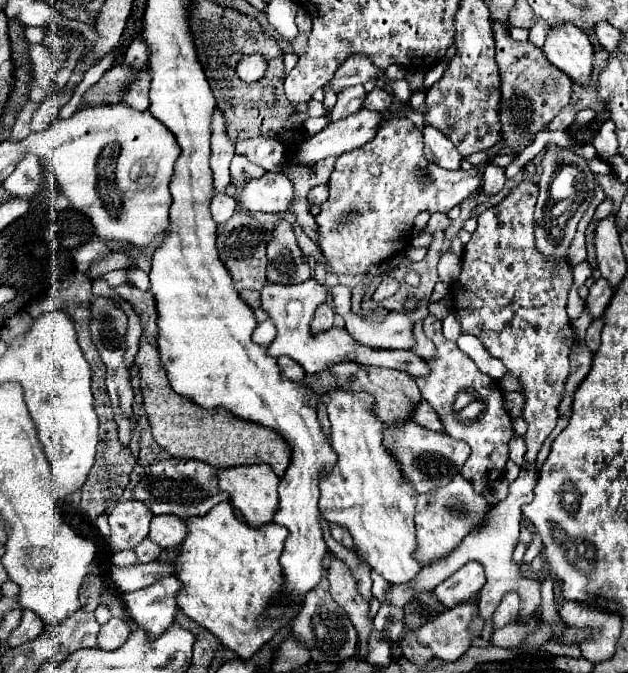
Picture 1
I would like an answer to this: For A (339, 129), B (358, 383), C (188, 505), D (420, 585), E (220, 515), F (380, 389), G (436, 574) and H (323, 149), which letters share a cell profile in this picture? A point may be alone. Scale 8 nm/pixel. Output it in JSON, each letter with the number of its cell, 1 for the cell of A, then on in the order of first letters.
{"A":1,"B":2,"C":3,"D":4,"E":5,"F":2,"G":4,"H":1}

